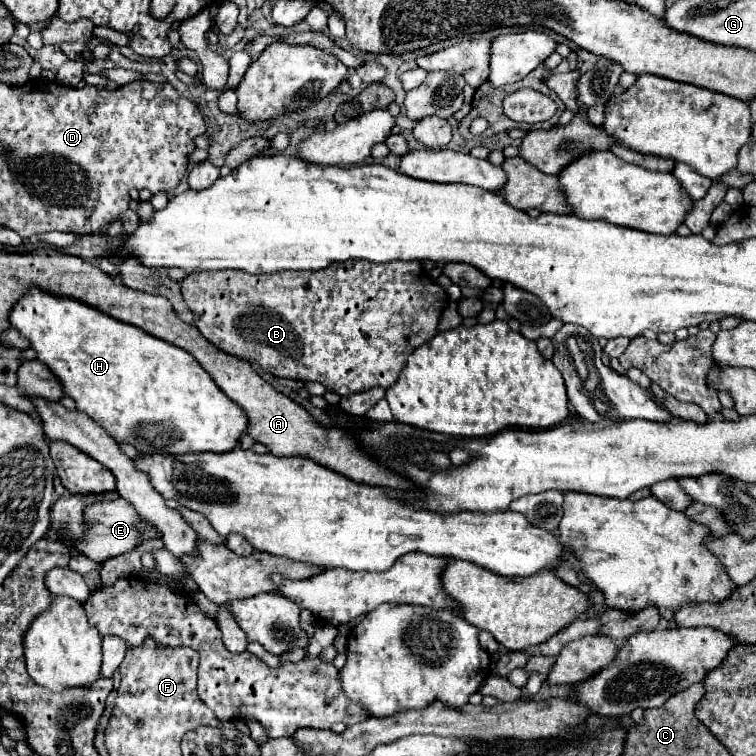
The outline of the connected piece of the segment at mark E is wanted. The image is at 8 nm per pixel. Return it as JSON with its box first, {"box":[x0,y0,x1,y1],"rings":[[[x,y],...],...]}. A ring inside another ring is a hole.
{"box":[77,497,161,561],"rings":[[[117,497],[113,501],[105,499],[103,503],[89,507],[89,511],[85,511],[85,519],[91,523],[91,527],[85,533],[85,539],[81,543],[77,543],[77,549],[93,561],[107,561],[111,557],[133,551],[143,541],[161,537],[161,531],[155,529],[153,525],[149,525],[147,521],[141,521],[137,511],[133,511],[133,505],[121,497]]]}

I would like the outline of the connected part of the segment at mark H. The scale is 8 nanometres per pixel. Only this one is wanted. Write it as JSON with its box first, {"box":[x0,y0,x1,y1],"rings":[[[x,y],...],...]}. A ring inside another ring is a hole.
{"box":[9,287,247,453],"rings":[[[29,287],[13,305],[9,323],[31,343],[37,361],[45,363],[59,379],[63,393],[75,401],[77,411],[89,415],[117,443],[129,443],[139,453],[225,453],[237,445],[241,433],[247,429],[247,415],[213,383],[193,355],[135,325],[113,319],[75,297],[59,297],[39,287]]]}

